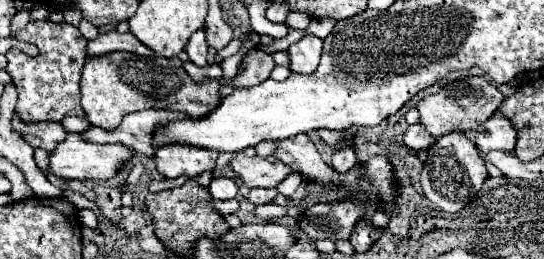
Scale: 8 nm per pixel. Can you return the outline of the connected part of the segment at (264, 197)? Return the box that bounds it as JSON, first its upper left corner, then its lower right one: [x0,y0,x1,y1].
[246,188,276,206]

